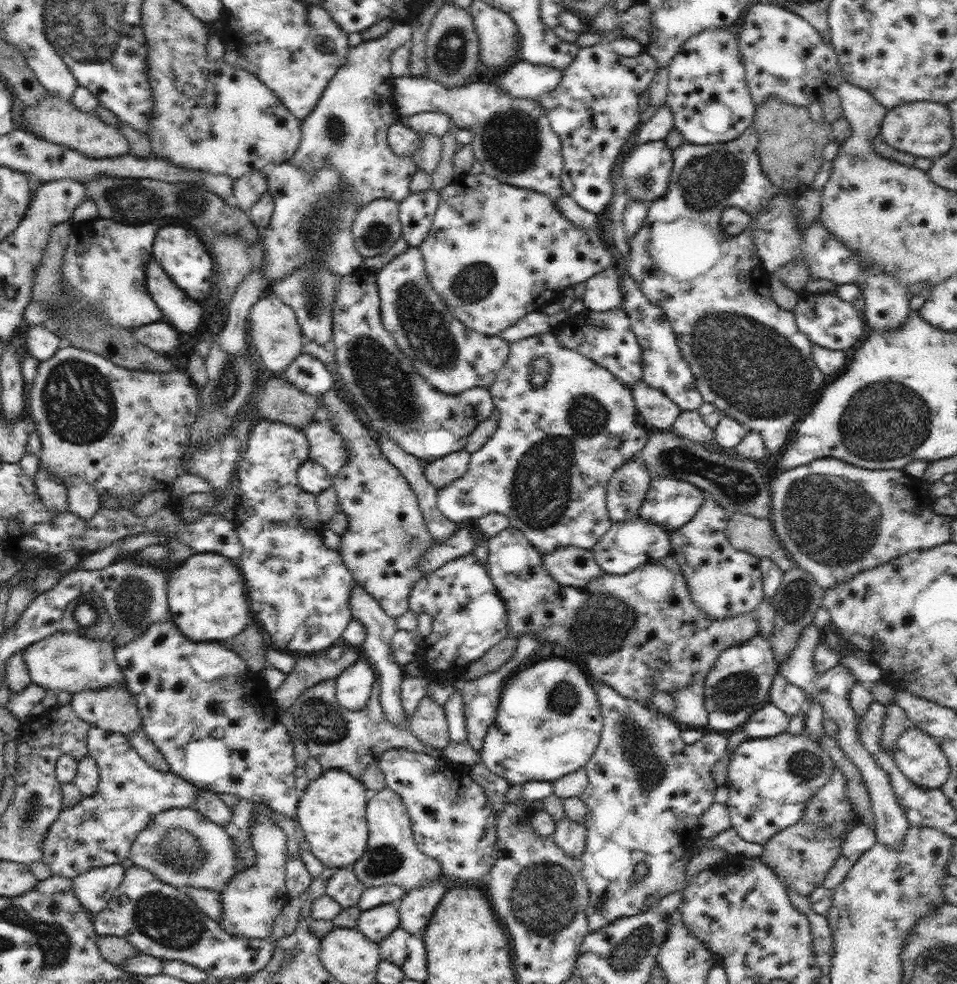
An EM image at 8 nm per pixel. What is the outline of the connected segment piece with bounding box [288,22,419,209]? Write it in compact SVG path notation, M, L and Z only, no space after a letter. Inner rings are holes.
M394 22L393 27L381 37L363 40L358 46L349 47L346 63L332 77L314 110L302 120L300 146L288 160L288 163L304 169L309 175L317 173L324 165L335 168L341 178L341 193L346 194L350 204L358 204L359 209L376 199L392 199L399 204L402 203L411 193L411 180L419 171L411 157L394 154L387 141L389 126L397 120L390 102L394 79L391 74L390 58L396 47L401 44L407 45L410 40L410 23Z

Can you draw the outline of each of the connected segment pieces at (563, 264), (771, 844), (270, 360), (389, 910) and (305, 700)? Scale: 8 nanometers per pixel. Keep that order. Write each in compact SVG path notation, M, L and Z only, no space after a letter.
M484 171L464 173L460 178L439 191L440 203L429 234L418 247L433 289L468 328L490 336L499 335L529 312L543 310L556 294L614 265L614 255L601 239L602 230L598 227L581 230L574 226L549 196L500 182Z
M802 816L796 824L777 832L768 842L762 844L765 849L758 857L774 869L784 881L786 890L795 890L798 895L810 898L815 889L822 887L824 877L840 854L847 833L846 827L833 834L834 826L827 826L823 822L807 822Z
M267 289L265 297L259 298L252 306L247 322L249 342L256 348L256 354L260 356L264 366L275 374L284 374L290 363L303 352L305 343L292 307L274 295L271 289Z
M382 904L362 911L357 930L372 942L379 943L399 928L399 913L392 904Z
M326 679L304 690L291 706L295 730L293 734L304 743L309 755L321 764L323 770L342 769L357 779L372 762L378 760L387 750L407 748L414 752L435 753L433 746L428 746L410 732L408 719L400 724L386 720L380 704L381 685L376 682L366 706L360 710L348 710L335 697L335 682Z

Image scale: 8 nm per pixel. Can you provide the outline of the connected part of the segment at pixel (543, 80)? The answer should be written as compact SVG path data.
M530 62L513 64L506 72L501 72L495 84L513 98L539 98L554 90L564 72L545 65Z

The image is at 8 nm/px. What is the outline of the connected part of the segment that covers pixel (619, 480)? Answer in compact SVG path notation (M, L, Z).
M639 456L619 466L606 486L607 509L613 523L640 515L650 482L650 473Z

